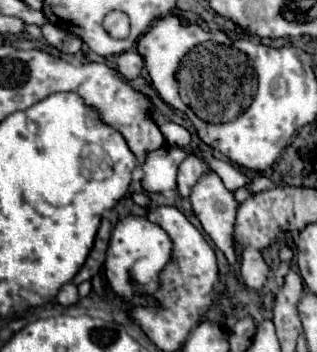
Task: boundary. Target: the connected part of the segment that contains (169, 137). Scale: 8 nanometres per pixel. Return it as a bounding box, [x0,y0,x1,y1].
[154,116,190,148]

